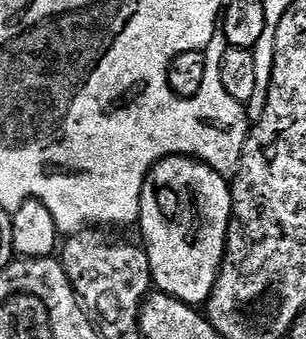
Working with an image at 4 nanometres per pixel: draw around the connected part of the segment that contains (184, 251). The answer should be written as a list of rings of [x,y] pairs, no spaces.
[[[192,156],[164,158],[151,168],[141,193],[139,227],[147,256],[151,260],[154,287],[162,294],[170,294],[188,306],[200,307],[208,302],[217,283],[225,259],[225,241],[229,238],[229,220],[233,216],[233,191],[230,183]]]

